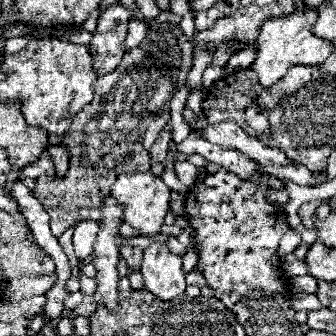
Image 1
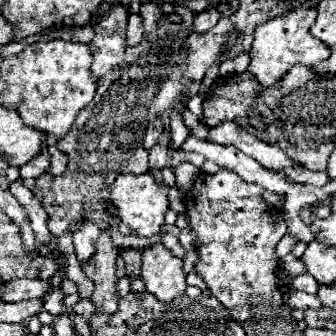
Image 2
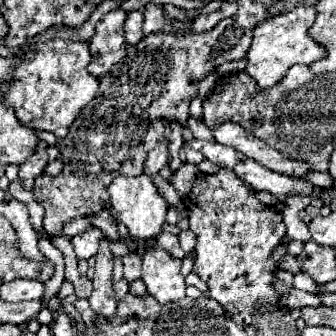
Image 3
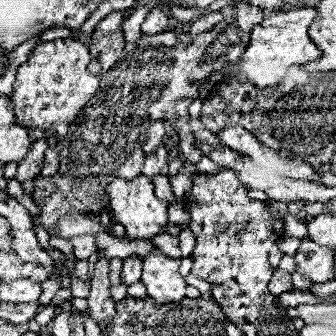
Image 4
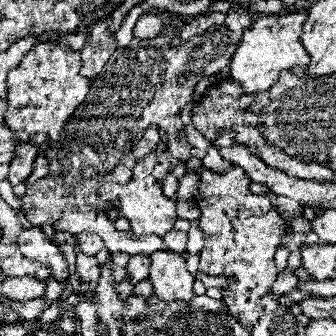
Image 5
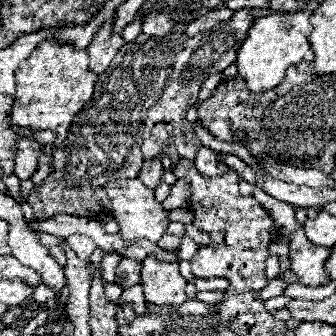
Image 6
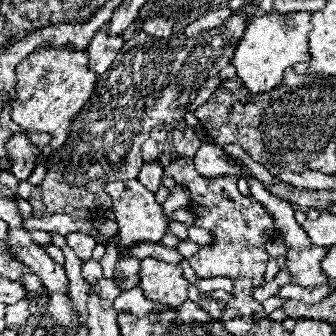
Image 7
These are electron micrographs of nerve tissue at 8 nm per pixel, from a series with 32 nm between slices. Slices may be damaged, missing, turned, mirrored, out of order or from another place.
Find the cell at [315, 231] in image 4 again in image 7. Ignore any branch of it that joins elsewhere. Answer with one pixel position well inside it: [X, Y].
[326, 232]

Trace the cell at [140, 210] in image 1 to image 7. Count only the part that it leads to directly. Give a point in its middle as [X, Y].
[140, 218]

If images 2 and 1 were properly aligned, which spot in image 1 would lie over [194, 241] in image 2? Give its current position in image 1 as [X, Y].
[194, 241]

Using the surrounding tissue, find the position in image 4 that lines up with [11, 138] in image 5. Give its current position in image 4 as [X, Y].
[19, 134]

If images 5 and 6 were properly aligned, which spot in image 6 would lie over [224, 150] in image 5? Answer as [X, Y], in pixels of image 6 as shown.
[216, 154]

